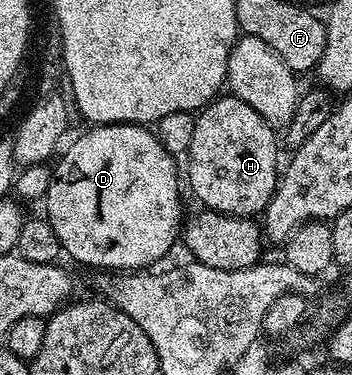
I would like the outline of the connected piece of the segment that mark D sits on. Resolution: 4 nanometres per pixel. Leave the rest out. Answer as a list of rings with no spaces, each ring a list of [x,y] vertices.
[[[108,123],[105,125],[94,125],[86,131],[66,152],[61,152],[62,160],[52,171],[50,188],[44,200],[45,218],[50,220],[52,229],[56,229],[56,237],[60,237],[62,250],[68,256],[71,255],[78,263],[83,263],[86,267],[98,267],[94,269],[109,269],[114,273],[125,273],[128,271],[141,271],[155,266],[157,259],[162,259],[174,247],[174,242],[179,242],[180,232],[184,227],[184,214],[182,215],[182,199],[178,196],[178,167],[175,156],[169,155],[160,145],[160,141],[154,136],[153,130],[149,126],[137,123]]]

